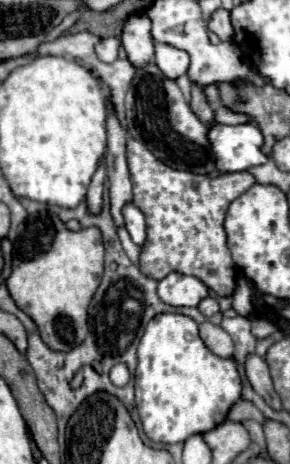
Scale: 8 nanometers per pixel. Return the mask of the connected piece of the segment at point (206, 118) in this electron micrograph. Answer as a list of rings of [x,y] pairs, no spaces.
[[[192,86],[192,98],[190,98],[190,108],[192,112],[198,116],[198,120],[202,124],[210,124],[214,120],[214,108],[206,102],[204,94],[202,94],[202,88],[200,86]]]

